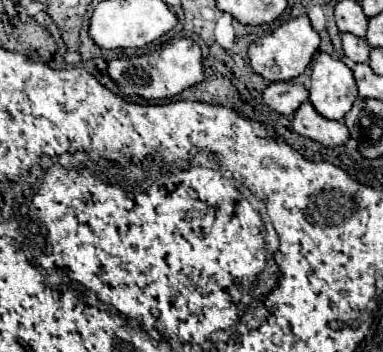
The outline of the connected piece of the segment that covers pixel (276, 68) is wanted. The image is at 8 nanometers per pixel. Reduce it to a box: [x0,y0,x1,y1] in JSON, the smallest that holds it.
[248,16,320,82]

